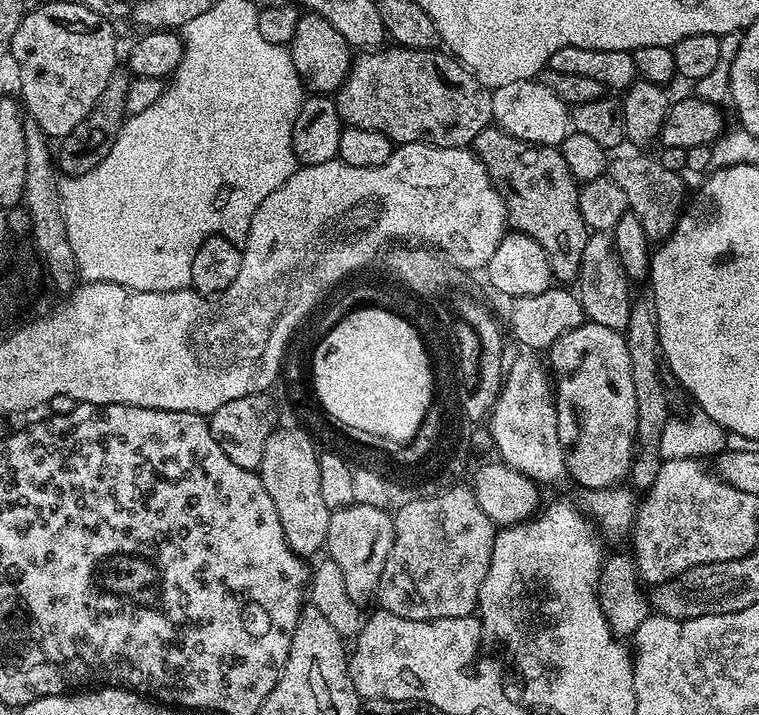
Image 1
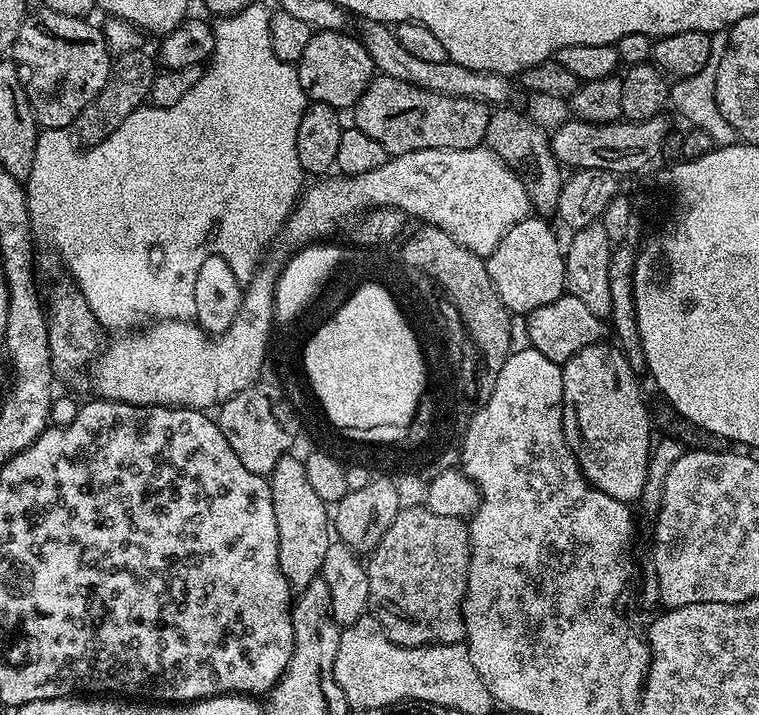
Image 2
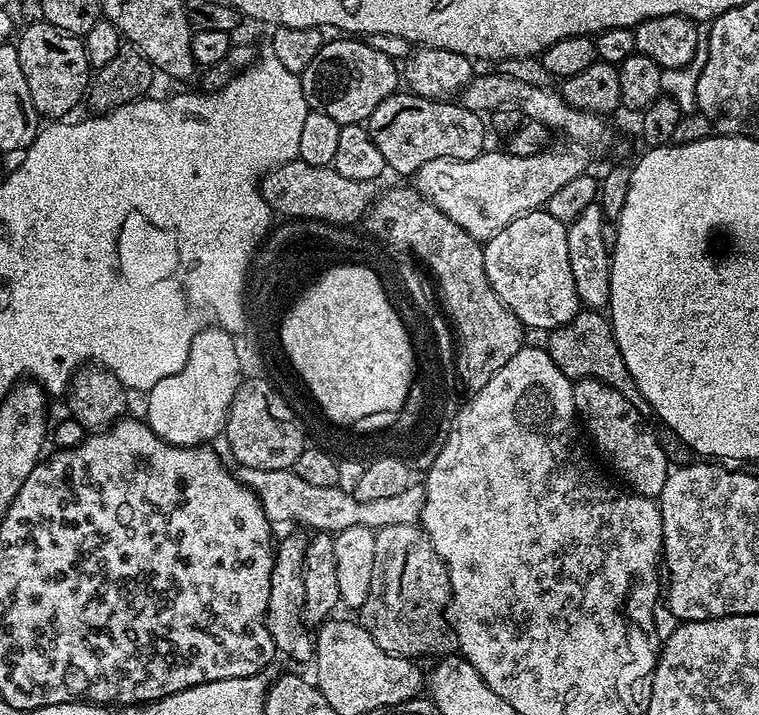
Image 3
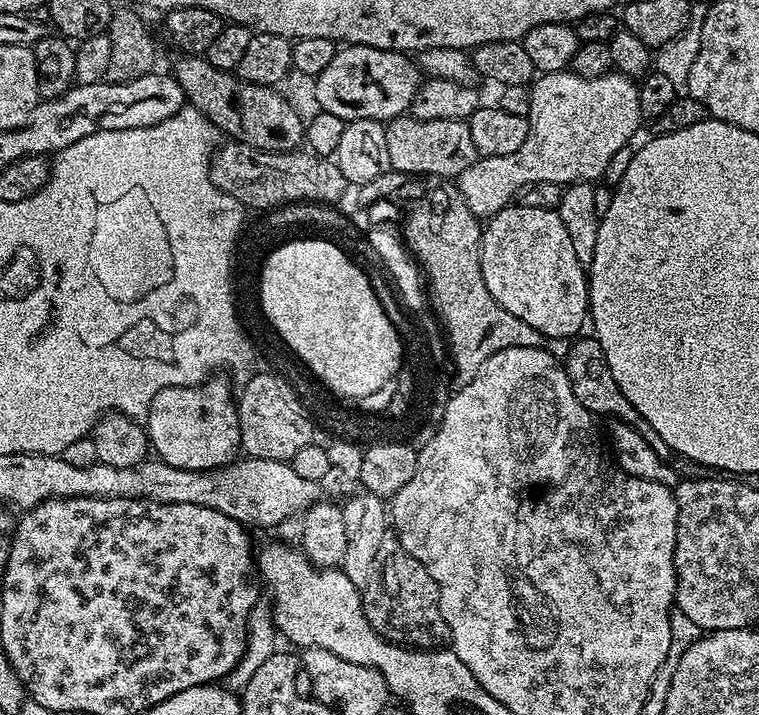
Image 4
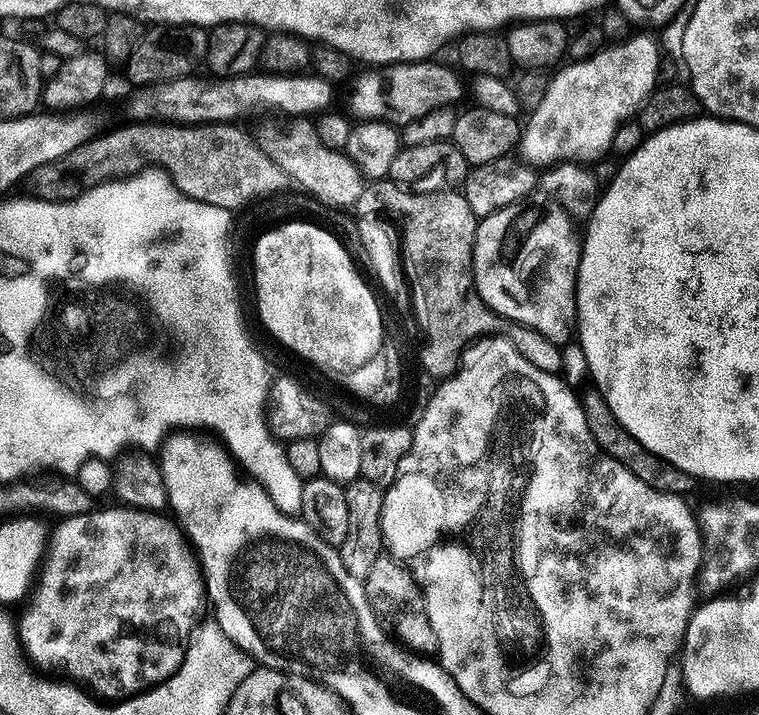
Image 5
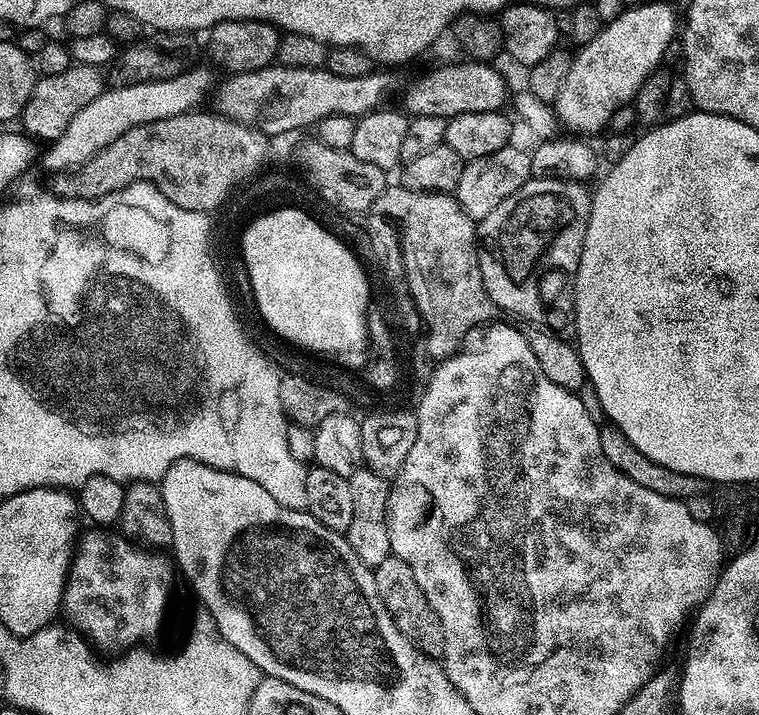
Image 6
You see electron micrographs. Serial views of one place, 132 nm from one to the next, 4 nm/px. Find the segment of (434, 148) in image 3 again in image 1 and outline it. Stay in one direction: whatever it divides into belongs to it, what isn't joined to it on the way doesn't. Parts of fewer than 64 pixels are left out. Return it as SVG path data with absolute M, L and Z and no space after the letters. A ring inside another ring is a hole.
M399 46L381 47L375 51L361 51L359 55L352 61L352 68L348 72L343 84L340 85L335 93L334 99L338 106L338 114L340 119L344 121L349 128L361 128L362 130L374 130L378 134L382 134L386 139L391 140L393 145L402 144L433 144L435 148L463 148L467 149L474 142L474 138L478 138L481 130L489 127L493 123L491 112L492 93L485 88L455 56L444 50L414 50L413 48L402 48Z

